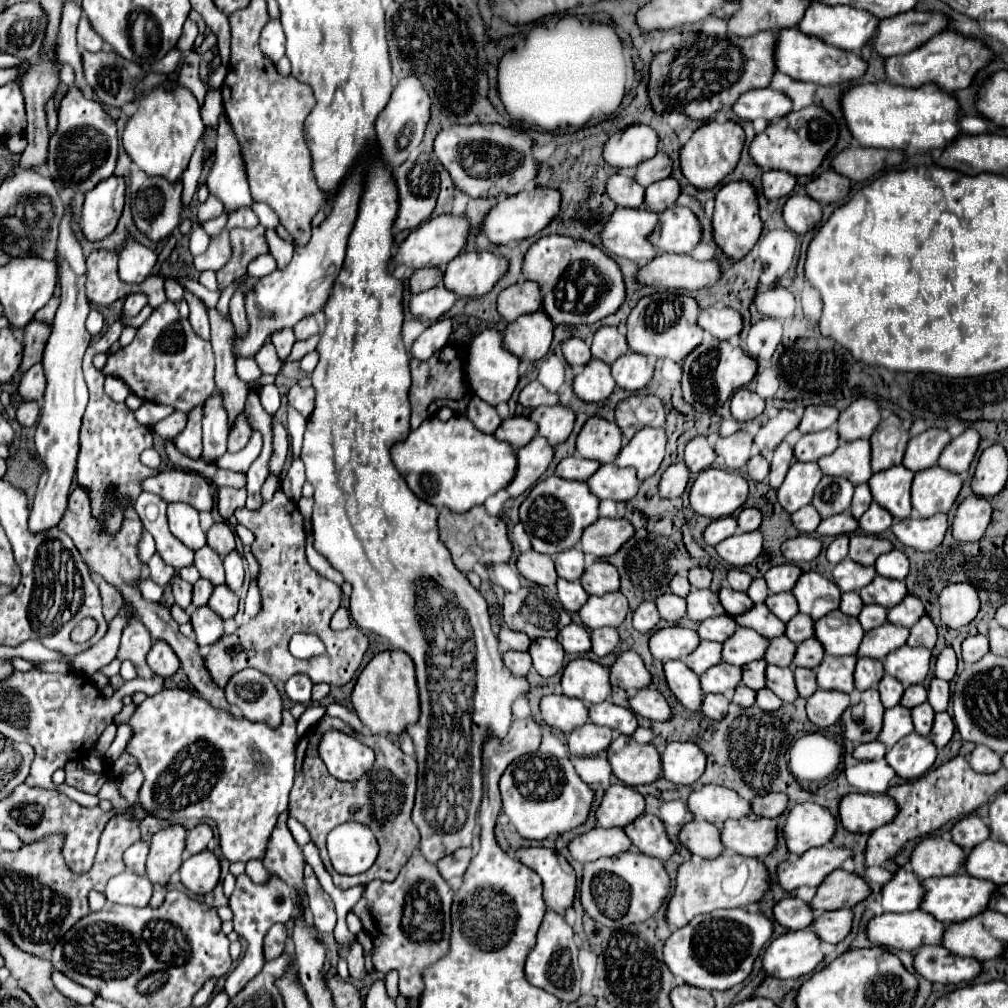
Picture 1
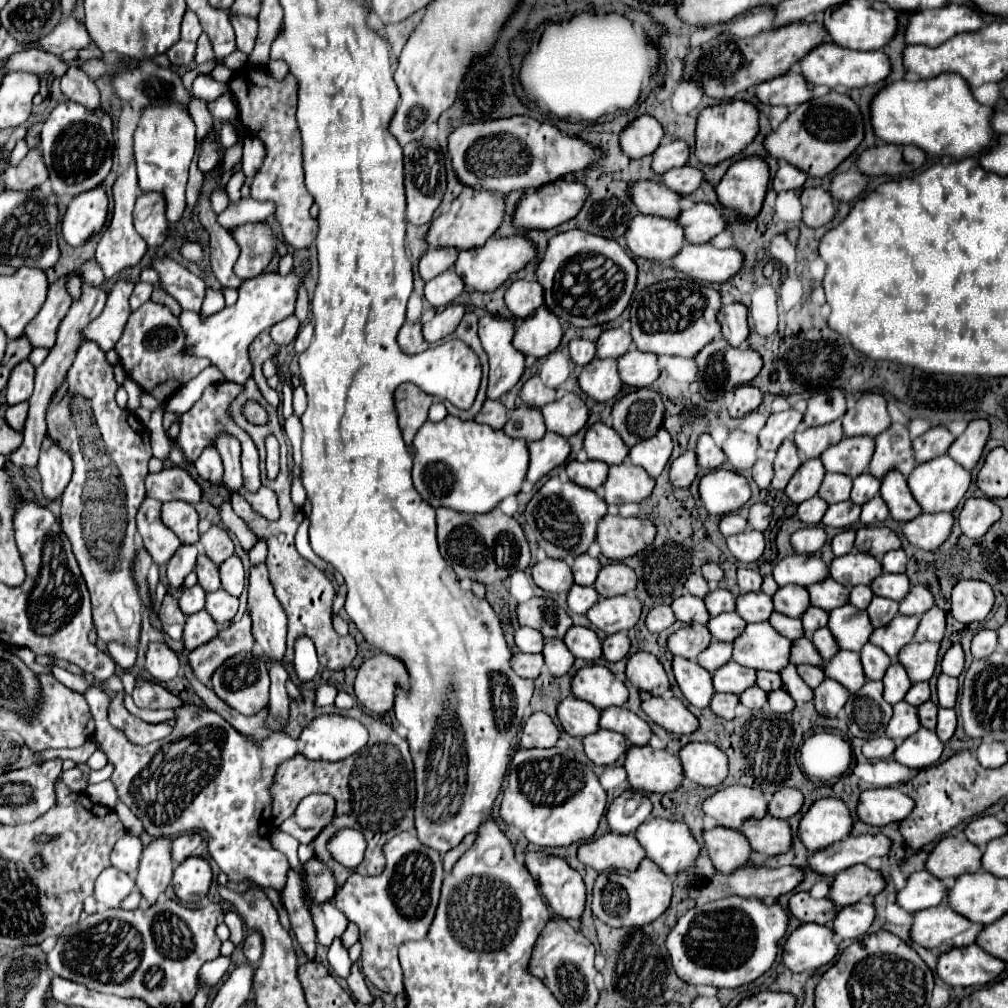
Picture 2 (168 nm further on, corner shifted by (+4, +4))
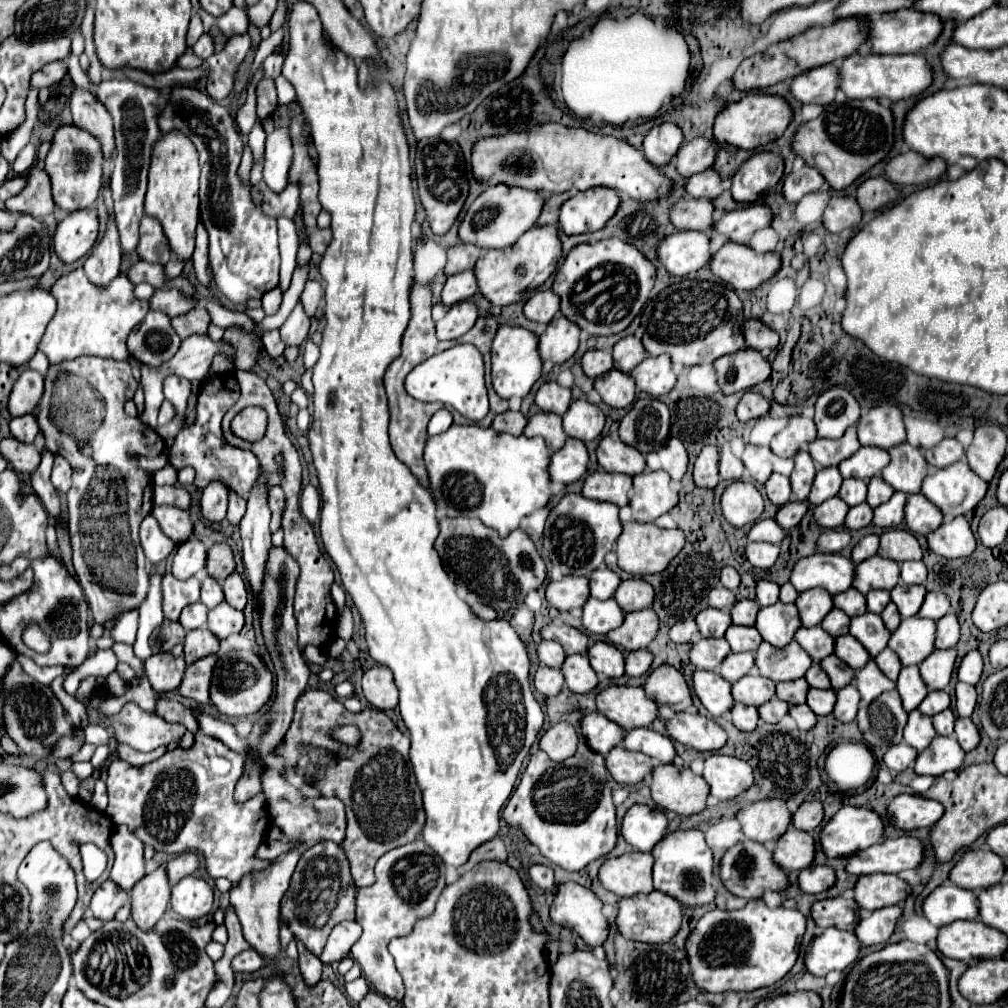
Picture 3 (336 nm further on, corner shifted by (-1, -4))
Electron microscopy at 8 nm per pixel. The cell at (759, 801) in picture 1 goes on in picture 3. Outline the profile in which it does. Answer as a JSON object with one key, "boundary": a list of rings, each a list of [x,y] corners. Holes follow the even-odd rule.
{"boundary":[[[808,801],[808,803],[802,803],[796,813],[792,815],[792,825],[796,829],[802,829],[802,831],[812,831],[814,827],[820,825],[824,813],[822,813],[822,803],[818,801]]]}

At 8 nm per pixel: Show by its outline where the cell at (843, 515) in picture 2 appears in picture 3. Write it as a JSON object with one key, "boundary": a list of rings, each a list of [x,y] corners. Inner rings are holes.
{"boundary":[[[860,503],[856,507],[852,507],[844,519],[844,529],[848,531],[856,531],[856,529],[862,529],[866,525],[870,525],[872,521],[872,509],[868,503]]]}

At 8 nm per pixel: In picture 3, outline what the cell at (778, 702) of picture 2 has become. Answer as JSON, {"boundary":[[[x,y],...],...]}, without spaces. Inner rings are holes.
{"boundary":[[[790,705],[788,715],[796,721],[798,729],[802,729],[802,731],[808,731],[816,725],[816,715],[810,711],[808,705]]]}

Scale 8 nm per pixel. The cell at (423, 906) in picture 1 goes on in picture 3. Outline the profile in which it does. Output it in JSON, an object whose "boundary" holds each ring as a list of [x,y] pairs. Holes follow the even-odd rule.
{"boundary":[[[416,839],[384,853],[376,863],[376,883],[370,887],[358,887],[356,921],[362,927],[362,935],[352,945],[352,957],[362,967],[362,973],[374,991],[392,1001],[404,999],[404,985],[398,969],[394,967],[388,943],[394,937],[410,935],[418,919],[430,917],[442,889],[446,887],[444,871],[446,867],[442,859],[438,859],[438,855],[422,839]]]}

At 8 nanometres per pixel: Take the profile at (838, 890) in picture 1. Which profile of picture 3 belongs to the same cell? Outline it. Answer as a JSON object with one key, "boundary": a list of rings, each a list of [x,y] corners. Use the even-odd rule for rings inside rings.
{"boundary":[[[870,873],[860,875],[854,885],[854,901],[864,911],[876,911],[886,905],[898,905],[910,893],[910,885],[896,875]]]}

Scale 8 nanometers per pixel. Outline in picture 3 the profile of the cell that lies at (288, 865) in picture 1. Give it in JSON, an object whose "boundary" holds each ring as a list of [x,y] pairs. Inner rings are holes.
{"boundary":[[[302,943],[298,945],[298,953],[300,953],[300,971],[302,971],[304,981],[310,985],[316,985],[322,975],[322,961],[314,953],[306,951],[306,947],[302,947]]]}

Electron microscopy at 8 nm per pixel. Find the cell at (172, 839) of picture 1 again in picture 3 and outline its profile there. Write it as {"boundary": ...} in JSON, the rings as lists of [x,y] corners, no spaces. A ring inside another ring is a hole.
{"boundary":[[[158,867],[156,871],[144,875],[140,883],[134,885],[134,889],[130,891],[132,917],[140,929],[148,931],[158,923],[170,901],[170,891],[172,885],[164,867]]]}

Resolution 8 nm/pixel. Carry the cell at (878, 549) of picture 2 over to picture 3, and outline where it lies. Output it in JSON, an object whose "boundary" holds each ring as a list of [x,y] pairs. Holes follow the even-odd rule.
{"boundary":[[[890,529],[880,535],[878,555],[892,559],[896,563],[904,563],[910,559],[922,559],[922,549],[908,531]]]}

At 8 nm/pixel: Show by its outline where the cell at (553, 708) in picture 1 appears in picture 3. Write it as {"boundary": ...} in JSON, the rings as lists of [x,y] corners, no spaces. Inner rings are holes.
{"boundary":[[[590,713],[580,719],[580,731],[586,737],[590,749],[600,755],[606,755],[612,747],[622,743],[624,729],[614,721],[606,719],[602,713]]]}

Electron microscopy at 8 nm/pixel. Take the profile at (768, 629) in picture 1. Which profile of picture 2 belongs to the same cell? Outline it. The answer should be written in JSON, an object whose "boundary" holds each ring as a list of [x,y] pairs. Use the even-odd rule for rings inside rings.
{"boundary":[[[773,613],[769,623],[781,633],[785,635],[787,639],[791,641],[797,641],[801,637],[805,637],[805,631],[803,631],[803,625],[801,625],[801,619],[791,619],[787,615],[781,615],[781,613]]]}

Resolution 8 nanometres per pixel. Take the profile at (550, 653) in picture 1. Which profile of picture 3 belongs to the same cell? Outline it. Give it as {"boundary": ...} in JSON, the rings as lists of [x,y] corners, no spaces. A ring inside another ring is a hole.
{"boundary":[[[568,655],[562,663],[562,673],[568,689],[574,693],[588,693],[598,683],[586,655]]]}

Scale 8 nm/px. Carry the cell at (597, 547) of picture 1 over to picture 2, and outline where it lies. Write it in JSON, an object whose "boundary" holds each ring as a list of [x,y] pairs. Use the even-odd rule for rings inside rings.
{"boundary":[[[605,515],[597,527],[597,543],[601,545],[601,553],[611,561],[623,561],[637,555],[653,543],[655,535],[655,523],[641,517]]]}

